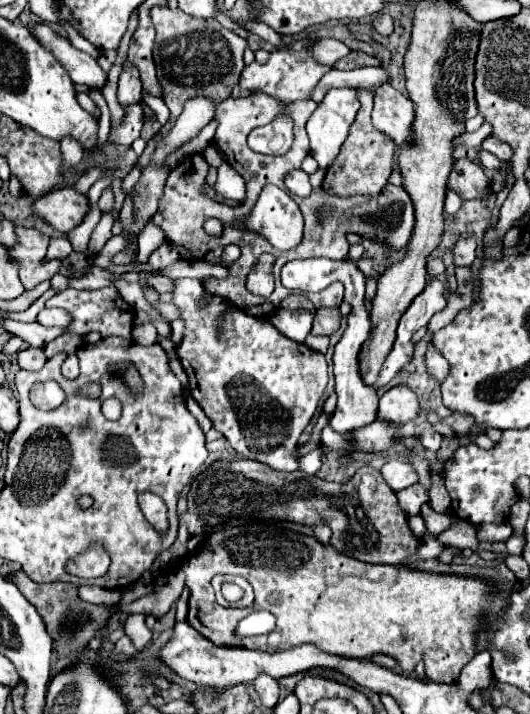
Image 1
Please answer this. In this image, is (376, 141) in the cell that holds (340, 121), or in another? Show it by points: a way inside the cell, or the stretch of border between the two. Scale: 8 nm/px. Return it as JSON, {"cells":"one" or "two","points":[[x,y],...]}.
{"cells":"two","points":[[325,171],[335,163],[348,137],[350,126],[356,119],[361,106],[359,97],[357,97],[358,90]]}

